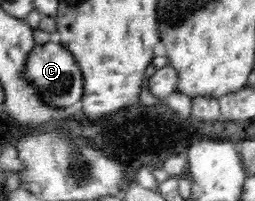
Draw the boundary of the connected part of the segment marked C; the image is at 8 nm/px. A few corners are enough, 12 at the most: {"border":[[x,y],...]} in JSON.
{"border":[[36,44],[22,78],[50,110],[82,100],[84,76],[63,44]]}

